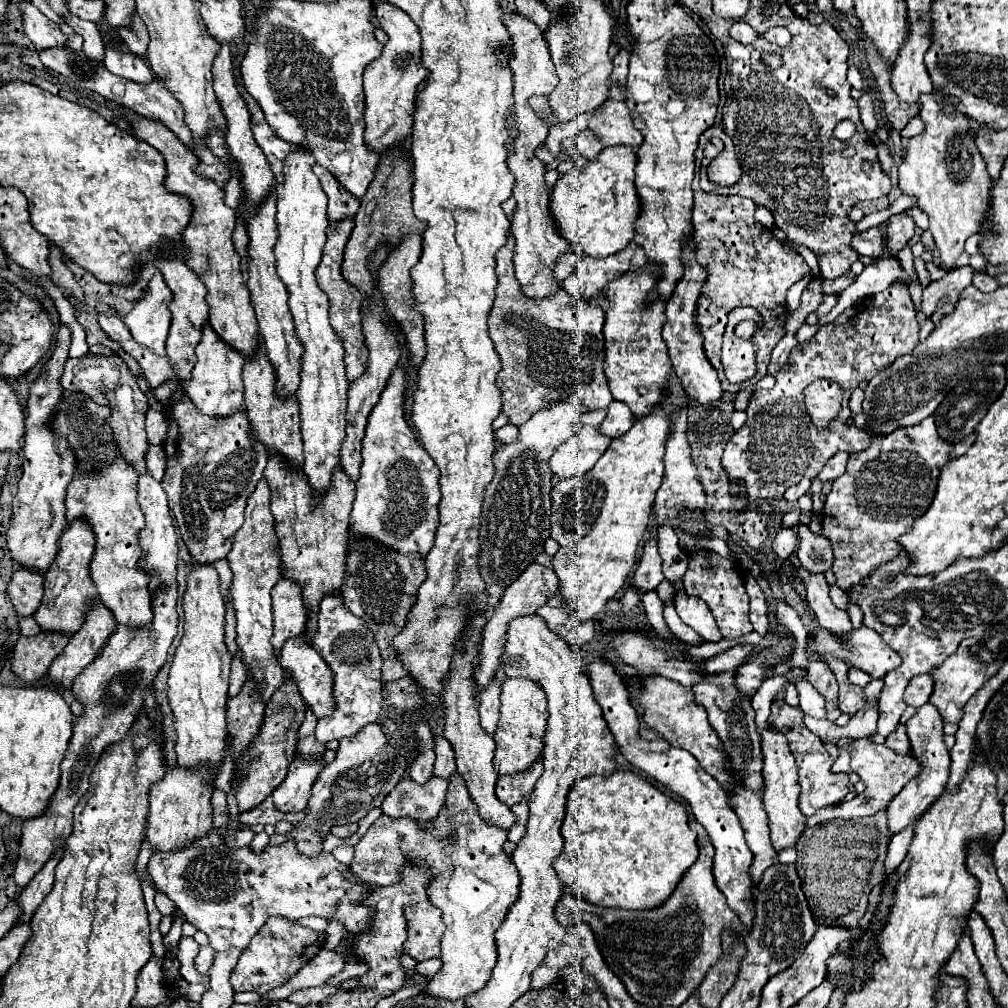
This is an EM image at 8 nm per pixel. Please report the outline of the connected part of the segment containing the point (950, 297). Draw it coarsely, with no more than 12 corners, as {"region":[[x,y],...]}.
{"region":[[965,265],[923,289],[923,313],[955,305],[975,269]]}

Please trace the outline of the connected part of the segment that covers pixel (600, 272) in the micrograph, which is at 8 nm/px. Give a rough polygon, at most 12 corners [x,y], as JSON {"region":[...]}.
{"region":[[631,245],[605,259],[583,255],[563,285],[579,301],[629,269]]}

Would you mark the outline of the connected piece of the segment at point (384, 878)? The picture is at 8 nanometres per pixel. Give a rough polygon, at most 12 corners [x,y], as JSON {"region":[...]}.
{"region":[[449,777],[429,825],[381,815],[351,871],[377,887],[431,869],[443,967],[429,995],[483,989],[519,899],[509,831]]}

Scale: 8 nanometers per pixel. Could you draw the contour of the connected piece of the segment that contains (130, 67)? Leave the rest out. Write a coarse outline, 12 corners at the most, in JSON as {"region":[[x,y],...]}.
{"region":[[105,43],[103,63],[111,73],[151,81],[153,71],[141,57]]}

